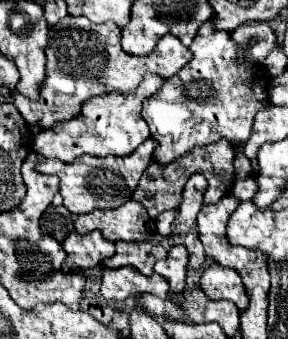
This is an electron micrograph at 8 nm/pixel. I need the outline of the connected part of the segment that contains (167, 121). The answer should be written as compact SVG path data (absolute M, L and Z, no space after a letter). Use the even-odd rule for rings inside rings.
M205 21L191 47L193 51L193 59L189 65L185 65L177 77L179 79L167 79L163 89L147 99L143 103L143 119L147 121L149 129L151 129L151 137L159 143L155 147L155 153L153 153L153 159L157 163L171 163L173 159L185 155L187 151L191 151L193 147L203 147L203 145L209 145L209 143L215 143L219 141L221 137L227 139L229 143L243 143L249 139L251 135L251 129L253 129L253 119L255 119L255 113L259 109L267 109L271 107L271 95L269 95L269 77L267 73L263 71L263 67L255 65L255 63L249 63L249 61L241 61L237 59L237 53L239 53L239 45L233 41L231 37L231 31L217 31L213 21ZM171 107L179 107L179 111L171 113Z

